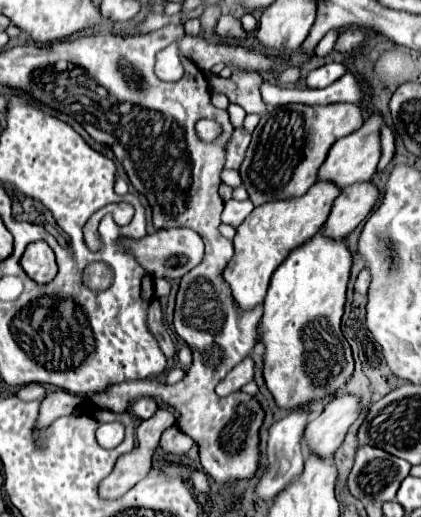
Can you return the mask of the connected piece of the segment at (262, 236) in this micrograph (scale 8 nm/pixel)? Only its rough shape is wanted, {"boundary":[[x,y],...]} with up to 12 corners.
{"boundary":[[340,190],[254,208],[234,236],[224,280],[242,310],[270,276],[320,232]]}

